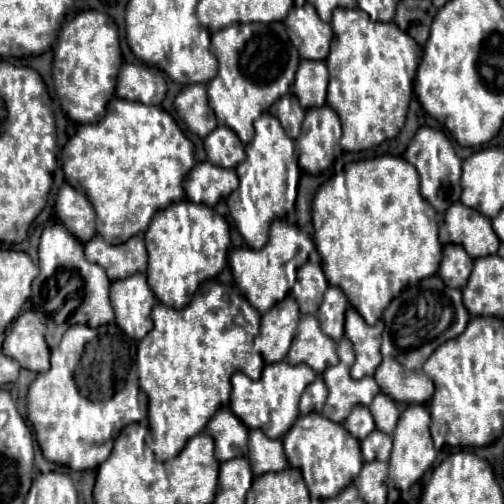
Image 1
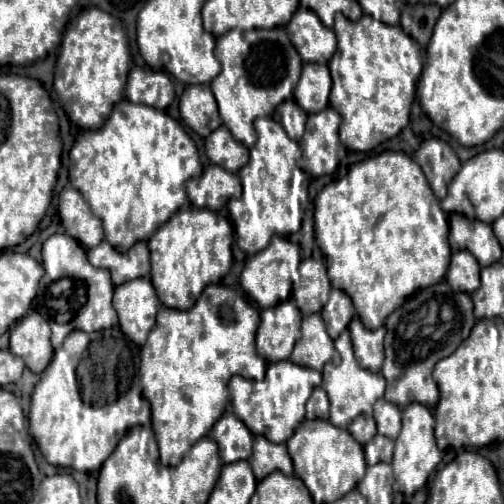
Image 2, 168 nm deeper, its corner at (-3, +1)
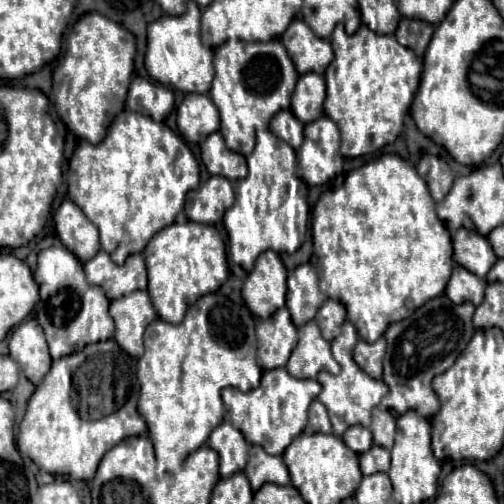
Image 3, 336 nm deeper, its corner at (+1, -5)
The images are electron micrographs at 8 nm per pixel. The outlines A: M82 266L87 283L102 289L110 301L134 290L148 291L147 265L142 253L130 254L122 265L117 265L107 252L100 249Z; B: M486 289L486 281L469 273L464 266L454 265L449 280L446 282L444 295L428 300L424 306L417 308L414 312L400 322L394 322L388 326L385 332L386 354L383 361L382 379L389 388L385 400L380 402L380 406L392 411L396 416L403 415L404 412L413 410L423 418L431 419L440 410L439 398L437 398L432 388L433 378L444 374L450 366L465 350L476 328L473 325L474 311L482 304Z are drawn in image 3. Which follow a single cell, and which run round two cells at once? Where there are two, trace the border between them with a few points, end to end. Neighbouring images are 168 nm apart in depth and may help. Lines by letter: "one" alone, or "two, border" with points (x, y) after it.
A: one
B: two, border (444, 295), (453, 304), (470, 301), (476, 306)

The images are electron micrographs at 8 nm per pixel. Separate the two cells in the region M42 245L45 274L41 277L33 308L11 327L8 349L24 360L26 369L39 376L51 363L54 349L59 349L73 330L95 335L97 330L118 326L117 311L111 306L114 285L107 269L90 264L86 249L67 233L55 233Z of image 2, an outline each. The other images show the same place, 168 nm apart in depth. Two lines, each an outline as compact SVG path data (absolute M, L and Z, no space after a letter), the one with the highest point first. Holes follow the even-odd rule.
M55 233L42 245L45 274L41 277L32 309L49 324L53 349L59 349L64 338L73 330L95 335L97 330L105 330L111 326L117 328L118 314L115 307L111 306L114 285L107 269L90 264L86 249L67 233Z
M31 309L11 327L9 333L8 350L24 360L26 369L40 376L54 356L50 342L51 330L45 318Z

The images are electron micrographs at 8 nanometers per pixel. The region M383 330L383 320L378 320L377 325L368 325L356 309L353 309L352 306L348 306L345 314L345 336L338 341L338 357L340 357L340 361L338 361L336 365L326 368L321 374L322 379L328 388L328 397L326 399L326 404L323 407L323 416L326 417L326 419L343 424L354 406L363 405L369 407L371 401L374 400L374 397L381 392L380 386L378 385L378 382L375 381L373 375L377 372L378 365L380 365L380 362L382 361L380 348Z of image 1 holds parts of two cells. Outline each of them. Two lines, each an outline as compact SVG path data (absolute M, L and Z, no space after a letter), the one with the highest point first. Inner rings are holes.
M348 306L345 314L344 334L355 353L355 362L350 370L353 379L373 376L382 361L380 353L381 339L384 330L383 320L377 325L368 325L352 306Z
M346 336L338 341L338 357L340 361L326 368L321 374L328 388L323 416L330 421L343 424L354 406L369 407L381 390L374 376L362 377L362 379L353 379L350 376L355 353L351 341Z

